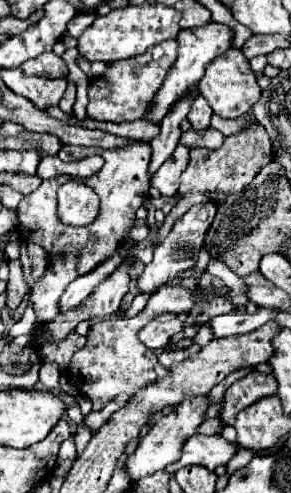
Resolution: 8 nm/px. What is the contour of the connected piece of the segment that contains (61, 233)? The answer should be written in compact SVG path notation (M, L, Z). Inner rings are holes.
M147 142L131 144L127 146L127 150L95 150L95 148L85 148L85 146L63 146L59 152L59 158L63 162L73 162L73 160L81 160L93 154L103 156L105 164L97 174L89 178L81 178L81 182L93 188L99 196L99 212L97 212L95 222L83 228L59 224L59 218L55 214L57 188L65 184L67 180L73 180L71 176L57 176L51 180L43 180L41 186L33 194L25 196L17 206L21 240L39 244L49 256L49 264L47 264L43 278L33 284L31 294L29 294L29 300L37 316L37 324L47 324L55 320L55 316L59 314L59 298L65 292L69 282L93 272L103 260L107 260L109 256L117 252L121 240L135 224L137 208L143 204L149 192L149 170L147 168L151 160L151 146Z

